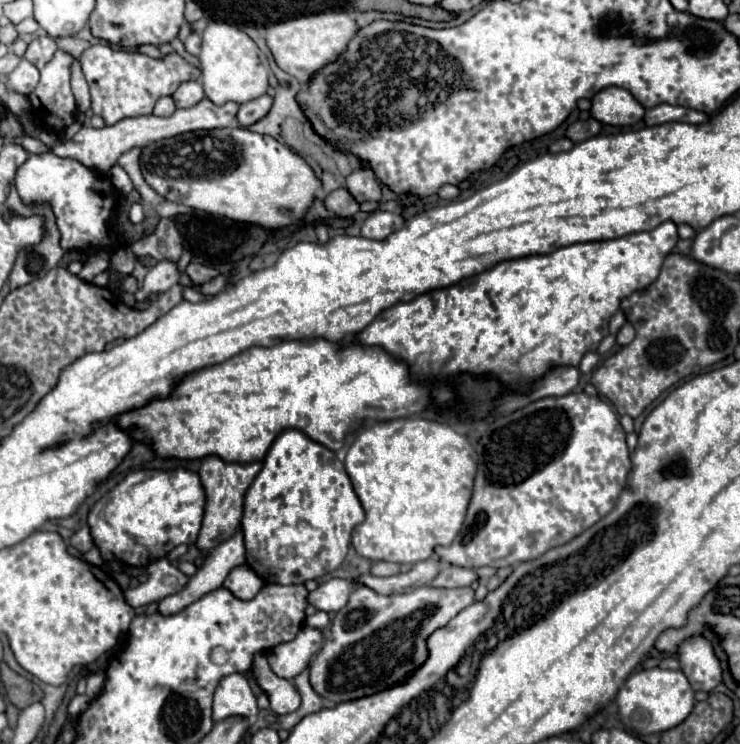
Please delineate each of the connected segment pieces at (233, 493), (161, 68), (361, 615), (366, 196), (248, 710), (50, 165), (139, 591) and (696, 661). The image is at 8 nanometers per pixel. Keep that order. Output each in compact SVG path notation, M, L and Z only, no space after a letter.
M207 456L201 462L199 468L199 476L205 484L207 490L207 508L205 508L205 518L203 518L203 526L197 538L197 546L207 552L215 546L219 546L223 540L227 540L229 536L233 536L233 532L239 528L241 524L241 516L243 516L243 498L247 492L247 488L251 486L251 482L255 480L255 476L259 474L263 462L223 462L219 456Z
M97 44L97 46L89 46L79 56L79 62L83 68L85 80L89 84L91 110L93 114L103 118L105 126L111 126L129 116L151 114L155 102L161 96L171 96L179 88L179 84L187 80L199 80L201 76L201 70L189 64L177 52L165 54L161 58L151 58L135 50L123 50L123 48Z
M425 584L411 592L391 594L391 596L383 596L367 586L359 586L351 594L347 606L335 614L333 626L331 626L331 638L325 642L325 646L311 662L313 690L321 698L341 704L341 702L371 696L375 692L383 692L387 688L393 688L395 684L401 684L403 680L415 674L415 668L423 666L423 660L427 660L427 636L443 628L453 616L457 616L463 608L471 606L473 602L475 602L475 590L471 586L447 590L447 588L433 588L431 584Z
M357 162L355 170L347 176L347 190L355 196L357 202L379 202L381 200L381 182L367 162Z
M231 674L221 680L213 698L213 722L241 716L255 718L259 712L257 700L243 674Z
M31 154L15 174L15 188L25 204L49 202L57 226L61 230L61 246L65 250L81 250L89 246L113 246L109 234L109 218L117 200L117 190L107 178L99 178L95 170L83 166L73 158L59 158L55 154Z
M159 558L147 566L147 582L133 590L127 590L125 598L133 608L147 606L179 592L187 584L187 580L189 578L167 558Z
M691 636L683 640L675 652L679 656L681 672L687 676L693 690L711 692L721 684L721 664L707 638Z

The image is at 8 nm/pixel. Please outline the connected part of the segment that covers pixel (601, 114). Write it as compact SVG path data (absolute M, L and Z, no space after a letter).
M605 88L593 96L591 116L611 126L633 126L643 120L645 108L625 88Z

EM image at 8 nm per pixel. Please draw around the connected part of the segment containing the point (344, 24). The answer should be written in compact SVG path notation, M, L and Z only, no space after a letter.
M346 9L325 10L325 12L291 18L267 26L265 30L266 43L275 56L277 66L287 74L295 76L303 86L307 86L315 72L335 62L347 50L347 44L359 34L359 24Z

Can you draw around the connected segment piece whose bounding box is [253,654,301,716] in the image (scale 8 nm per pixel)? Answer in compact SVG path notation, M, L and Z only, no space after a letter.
M255 654L253 660L253 672L257 678L257 684L269 694L269 702L271 702L271 710L279 716L295 712L301 704L301 696L297 692L297 688L289 682L283 680L279 676L275 676L267 664L267 656L263 654Z

